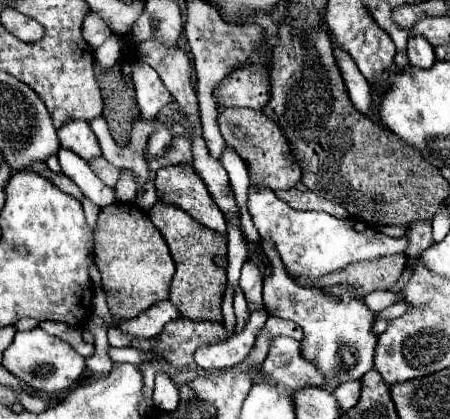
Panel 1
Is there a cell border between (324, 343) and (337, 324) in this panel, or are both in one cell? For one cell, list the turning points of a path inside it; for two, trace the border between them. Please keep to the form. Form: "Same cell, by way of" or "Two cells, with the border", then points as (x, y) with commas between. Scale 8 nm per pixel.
Same cell, by way of (331, 333)

